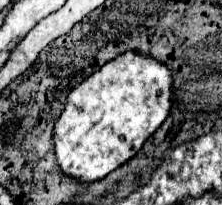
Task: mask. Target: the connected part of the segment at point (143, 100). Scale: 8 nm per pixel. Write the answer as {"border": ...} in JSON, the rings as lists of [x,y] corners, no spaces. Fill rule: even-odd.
{"border":[[[125,51],[77,85],[55,123],[55,155],[63,173],[77,181],[99,181],[125,161],[161,127],[171,111],[173,71],[151,55]]]}

